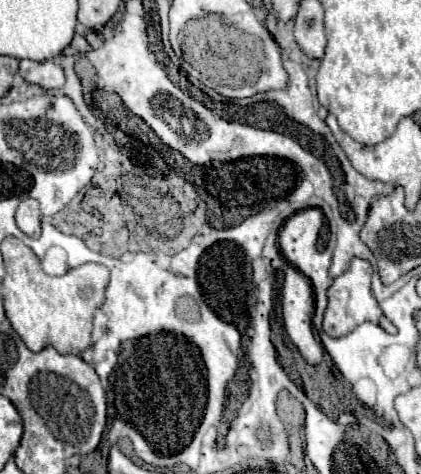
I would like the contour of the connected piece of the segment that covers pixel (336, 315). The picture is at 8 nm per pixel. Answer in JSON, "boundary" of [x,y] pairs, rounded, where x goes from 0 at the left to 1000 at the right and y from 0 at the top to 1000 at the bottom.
{"boundary":[[[838,546],[829,568],[805,580],[791,601],[777,610],[777,631],[781,631],[781,643],[772,652],[772,669],[767,669],[767,698],[786,711],[815,711],[824,703],[834,703],[848,686],[867,681],[867,677],[881,677],[891,686],[900,686],[905,694],[914,694],[919,703],[938,703],[938,686],[910,665],[910,656],[900,652],[886,618],[881,618],[881,576],[886,576],[886,563],[862,551],[862,546]]]}

